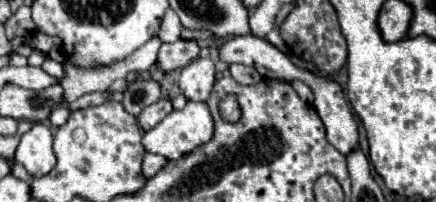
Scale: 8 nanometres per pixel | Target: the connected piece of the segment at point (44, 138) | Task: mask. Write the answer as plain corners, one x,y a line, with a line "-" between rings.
36,122
20,140
16,148
16,162
20,162
30,176
44,176
56,166
52,152
52,132
46,124

